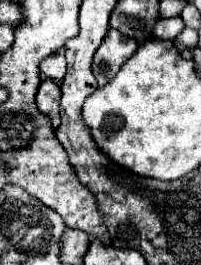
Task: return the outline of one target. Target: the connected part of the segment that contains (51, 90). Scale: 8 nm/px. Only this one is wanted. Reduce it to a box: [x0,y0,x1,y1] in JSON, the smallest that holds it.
[37,79,61,129]

